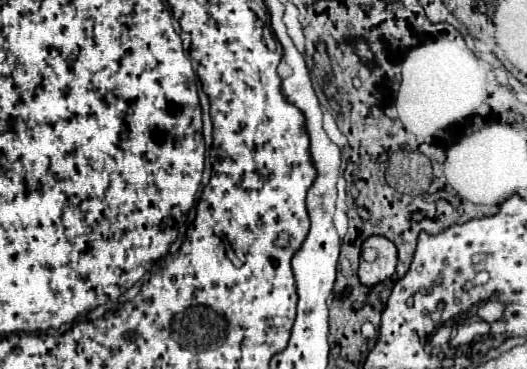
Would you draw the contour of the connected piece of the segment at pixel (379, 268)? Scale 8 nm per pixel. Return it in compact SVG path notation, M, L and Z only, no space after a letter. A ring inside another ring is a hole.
M371 236L371 238L367 238L365 246L377 248L377 252L379 252L379 258L375 262L361 260L361 264L359 264L359 280L363 286L371 288L371 286L375 286L375 284L379 284L395 274L397 248L385 236Z

